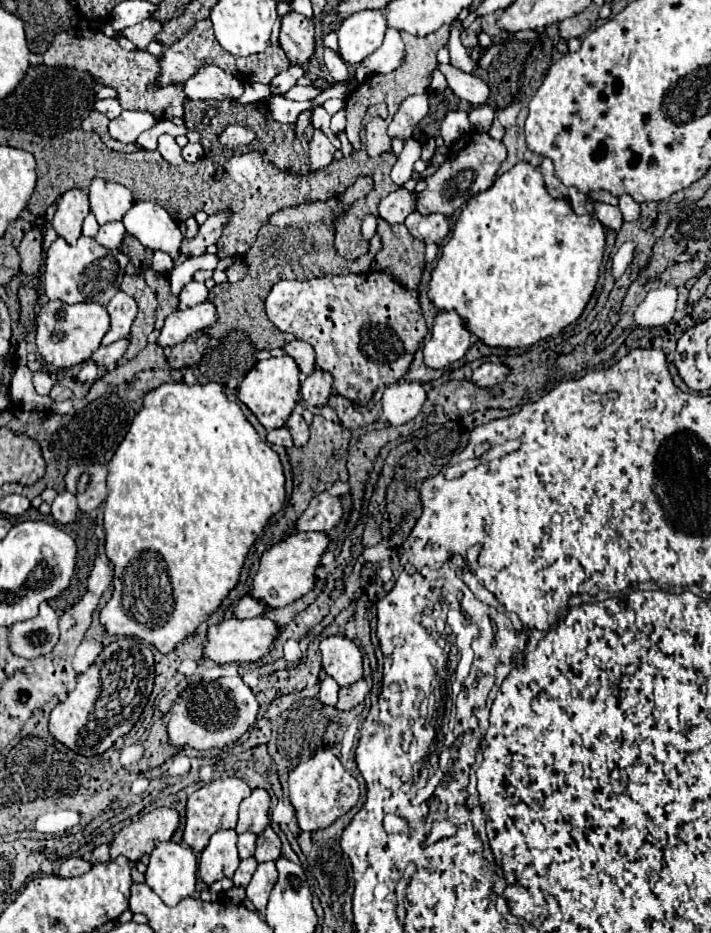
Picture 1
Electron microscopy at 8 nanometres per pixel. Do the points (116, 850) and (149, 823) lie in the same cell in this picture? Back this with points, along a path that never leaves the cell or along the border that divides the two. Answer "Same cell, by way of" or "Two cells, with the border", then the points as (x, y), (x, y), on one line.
Same cell, by way of (138, 843)

